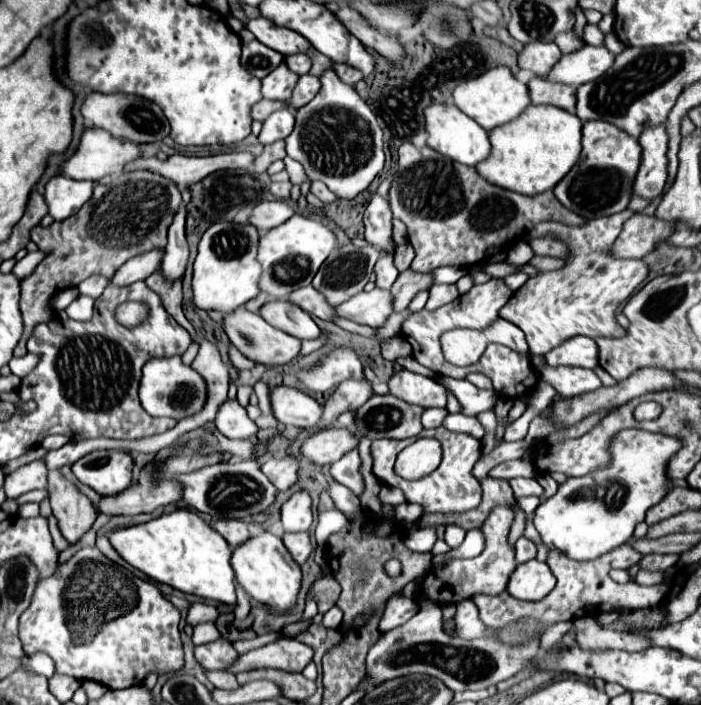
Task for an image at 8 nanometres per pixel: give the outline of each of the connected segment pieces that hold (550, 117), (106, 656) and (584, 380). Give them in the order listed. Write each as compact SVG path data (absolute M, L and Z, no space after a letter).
M529 105L515 121L489 131L489 141L493 147L491 155L477 165L481 177L521 195L537 195L553 189L579 161L581 121L559 107Z
M81 547L69 561L57 565L53 577L37 583L31 605L19 617L19 639L25 653L43 651L53 657L57 673L79 681L91 679L109 689L125 689L143 683L145 675L151 671L169 673L181 669L183 647L179 639L179 621L179 609L165 599L153 583L109 561L97 547Z
M543 365L537 369L541 379L551 383L559 395L563 397L573 397L585 391L599 389L603 383L595 375L593 369L581 369L581 367L549 367Z

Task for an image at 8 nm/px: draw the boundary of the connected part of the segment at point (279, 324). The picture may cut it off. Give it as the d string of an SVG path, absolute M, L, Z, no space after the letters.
M269 301L261 307L261 317L275 325L277 329L297 337L297 339L317 339L319 327L309 313L289 301Z

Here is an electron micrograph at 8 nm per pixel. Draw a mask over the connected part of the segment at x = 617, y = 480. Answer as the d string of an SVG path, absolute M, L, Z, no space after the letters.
M627 429L615 435L611 449L613 463L611 471L607 471L607 483L607 475L603 473L567 479L559 485L559 491L535 511L533 523L541 541L573 561L593 561L601 557L601 553L609 553L631 539L635 525L645 519L645 511L667 495L669 479L665 475L665 463L681 449L681 441L643 429Z

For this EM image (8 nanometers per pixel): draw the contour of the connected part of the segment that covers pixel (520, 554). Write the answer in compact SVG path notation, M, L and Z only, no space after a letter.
M519 537L517 543L515 543L515 549L517 549L517 553L515 553L517 563L525 563L525 561L529 561L529 559L533 559L535 553L537 553L533 541L529 541L527 537Z

